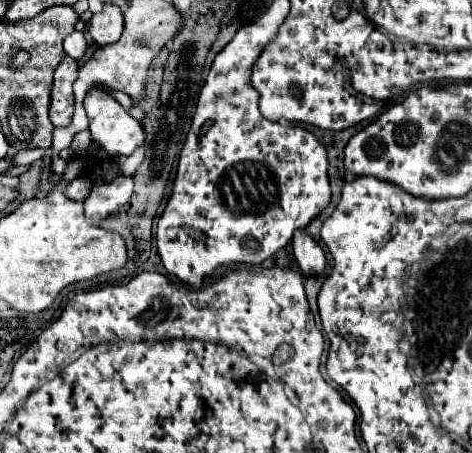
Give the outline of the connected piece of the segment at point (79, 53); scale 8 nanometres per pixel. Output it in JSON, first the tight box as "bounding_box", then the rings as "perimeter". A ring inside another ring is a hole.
{"bounding_box":[65,31,87,61],"perimeter":[[[75,31],[71,33],[67,39],[65,39],[65,53],[75,59],[75,61],[81,61],[83,55],[85,55],[85,49],[87,49],[87,43],[85,43],[85,37],[81,31]]]}

